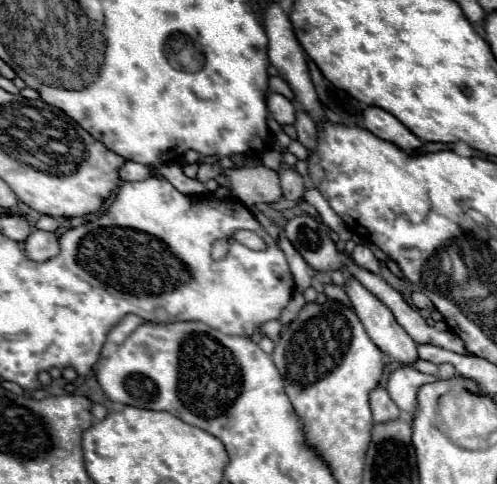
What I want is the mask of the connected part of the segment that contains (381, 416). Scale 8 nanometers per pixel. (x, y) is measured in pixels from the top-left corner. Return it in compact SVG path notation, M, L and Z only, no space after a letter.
M377 387L371 393L371 413L375 423L387 423L401 417L401 409L391 401L389 393L383 387Z

